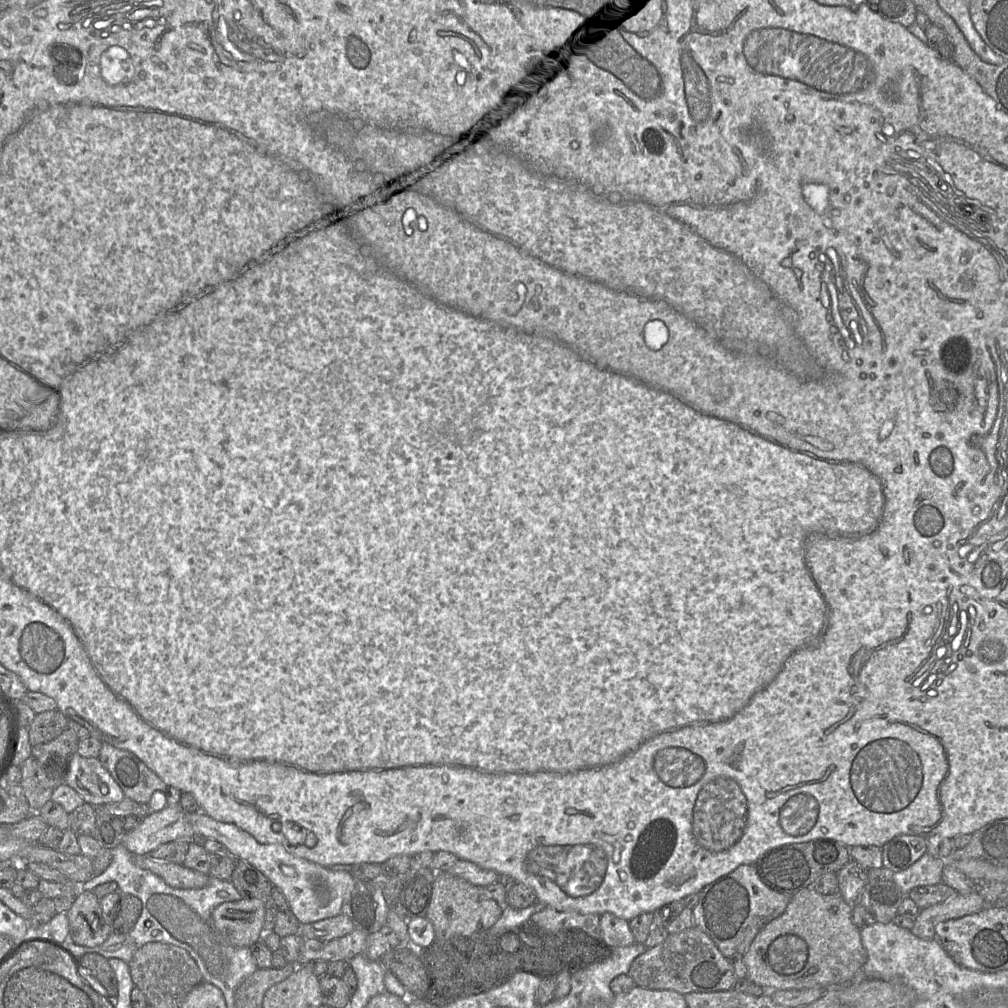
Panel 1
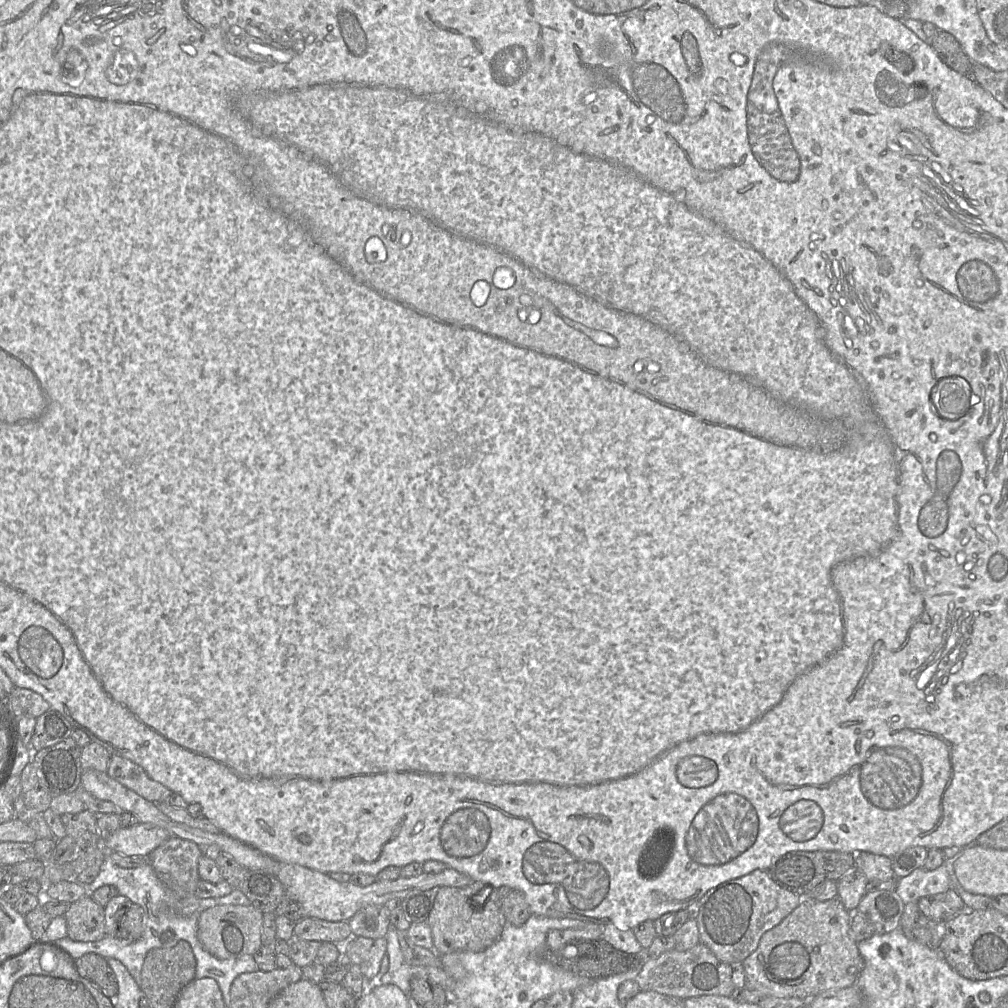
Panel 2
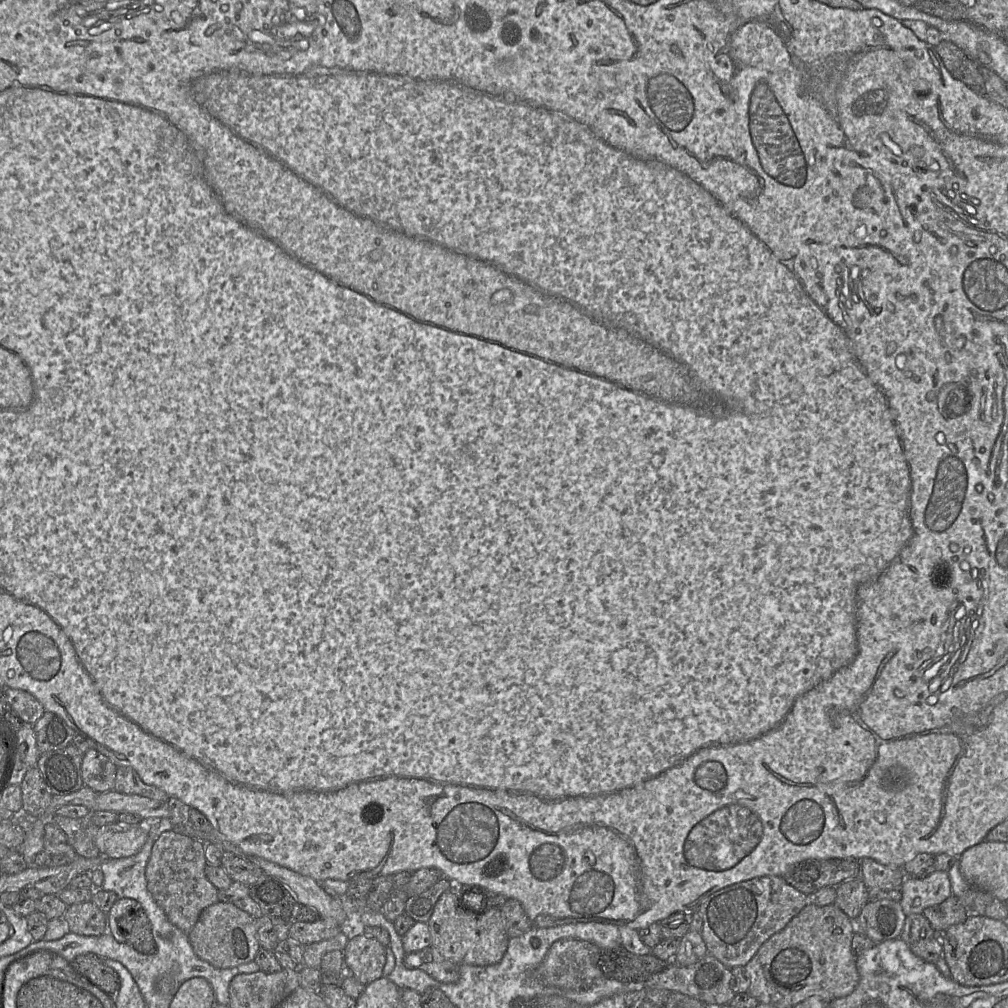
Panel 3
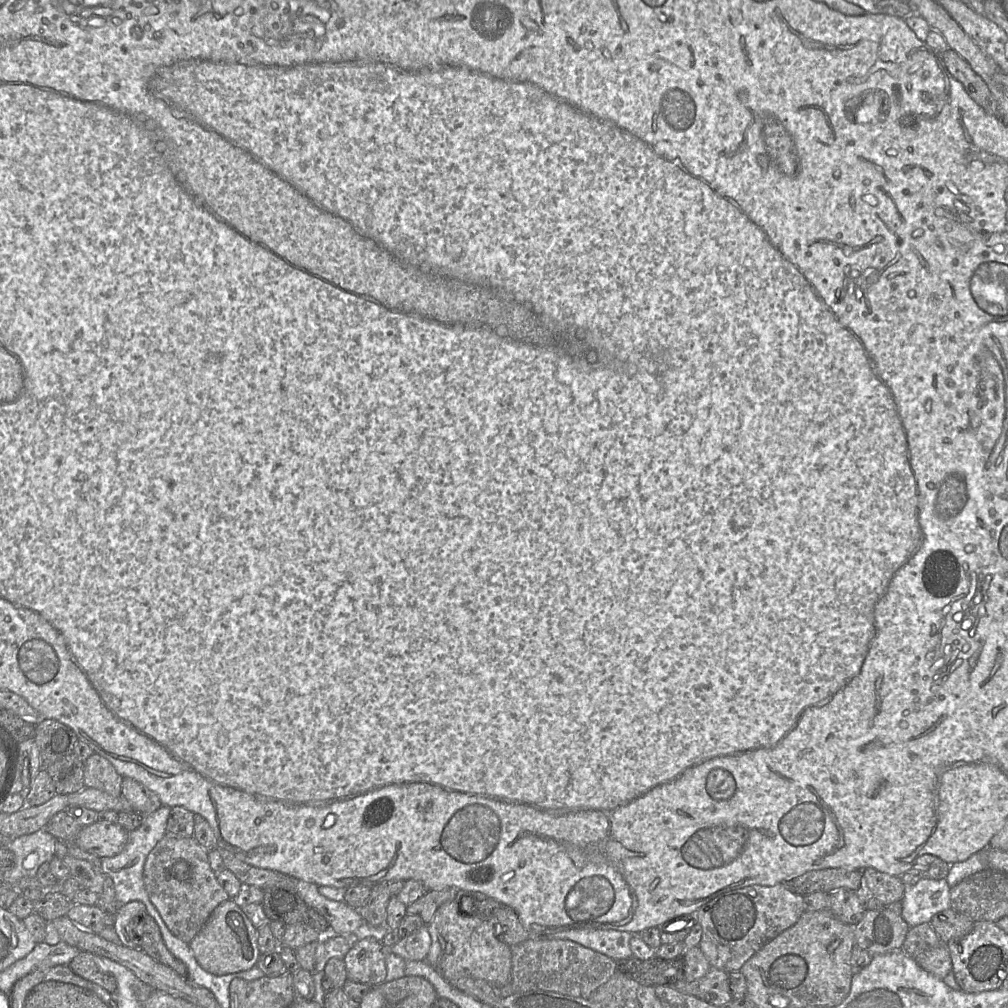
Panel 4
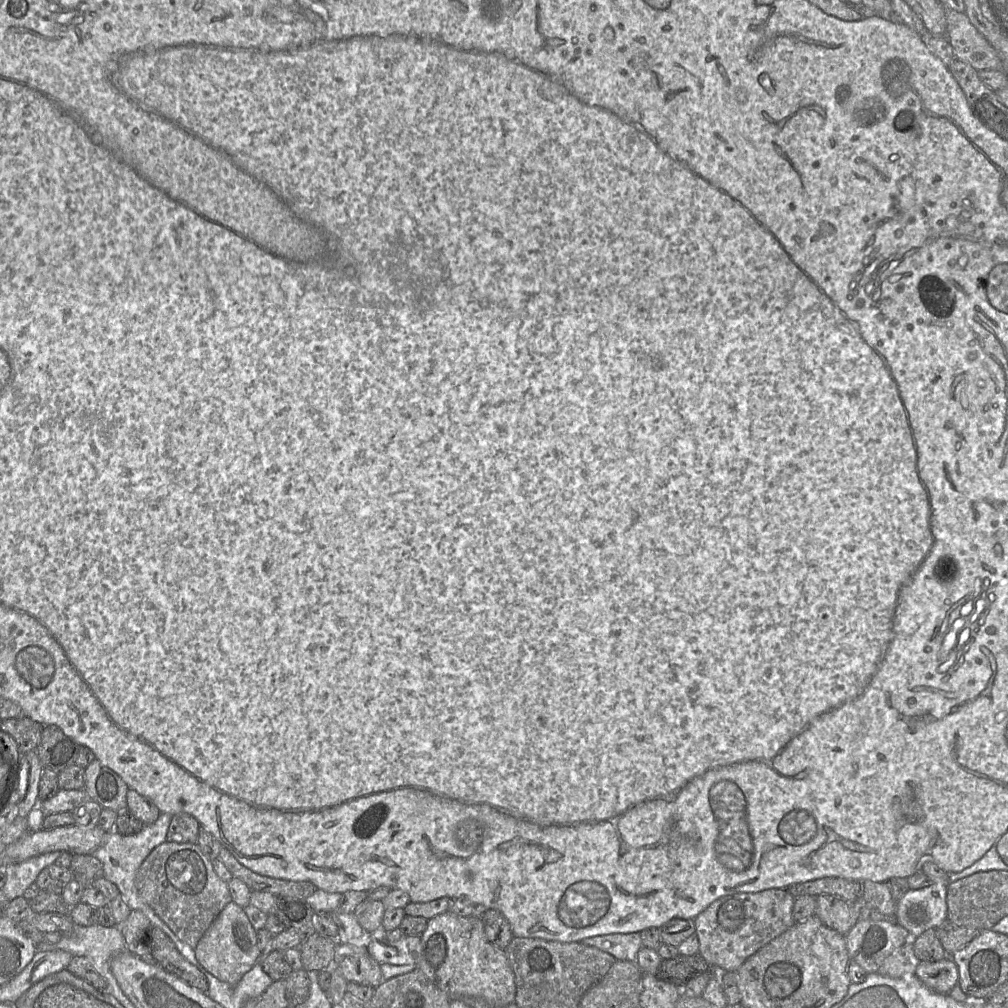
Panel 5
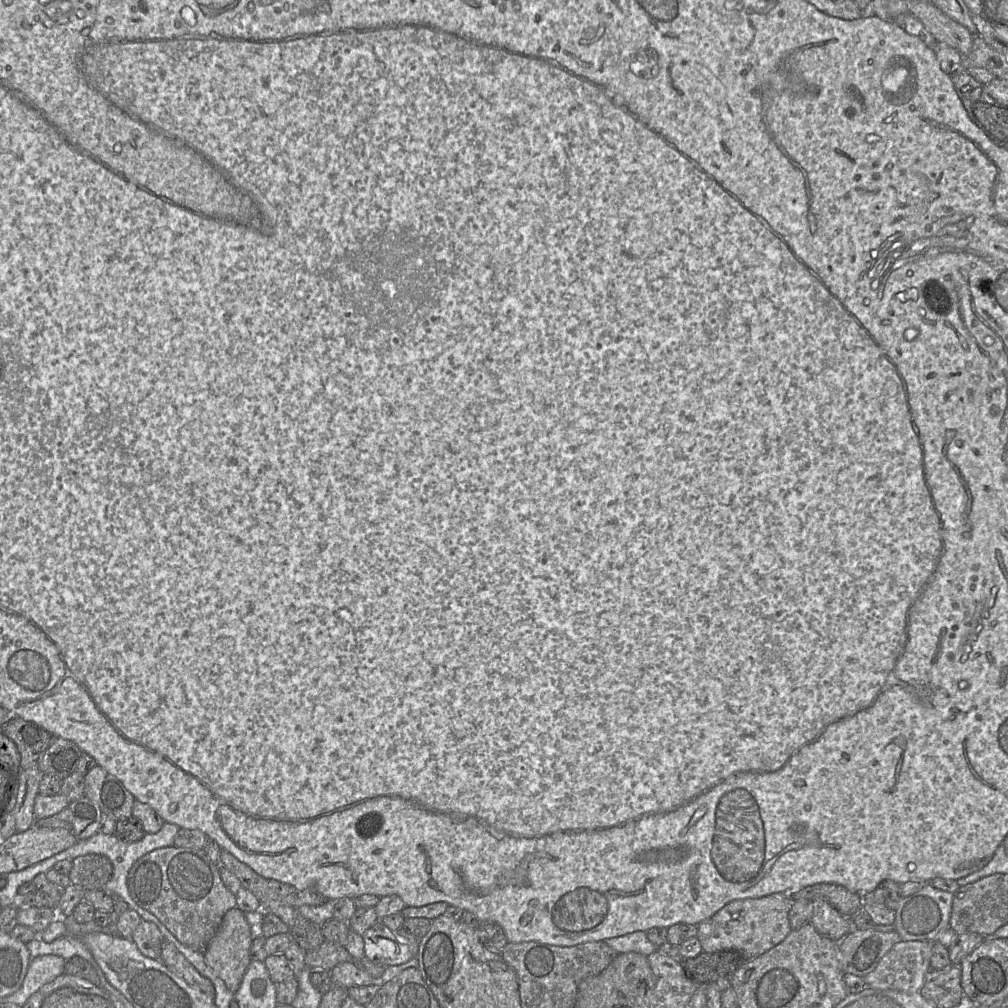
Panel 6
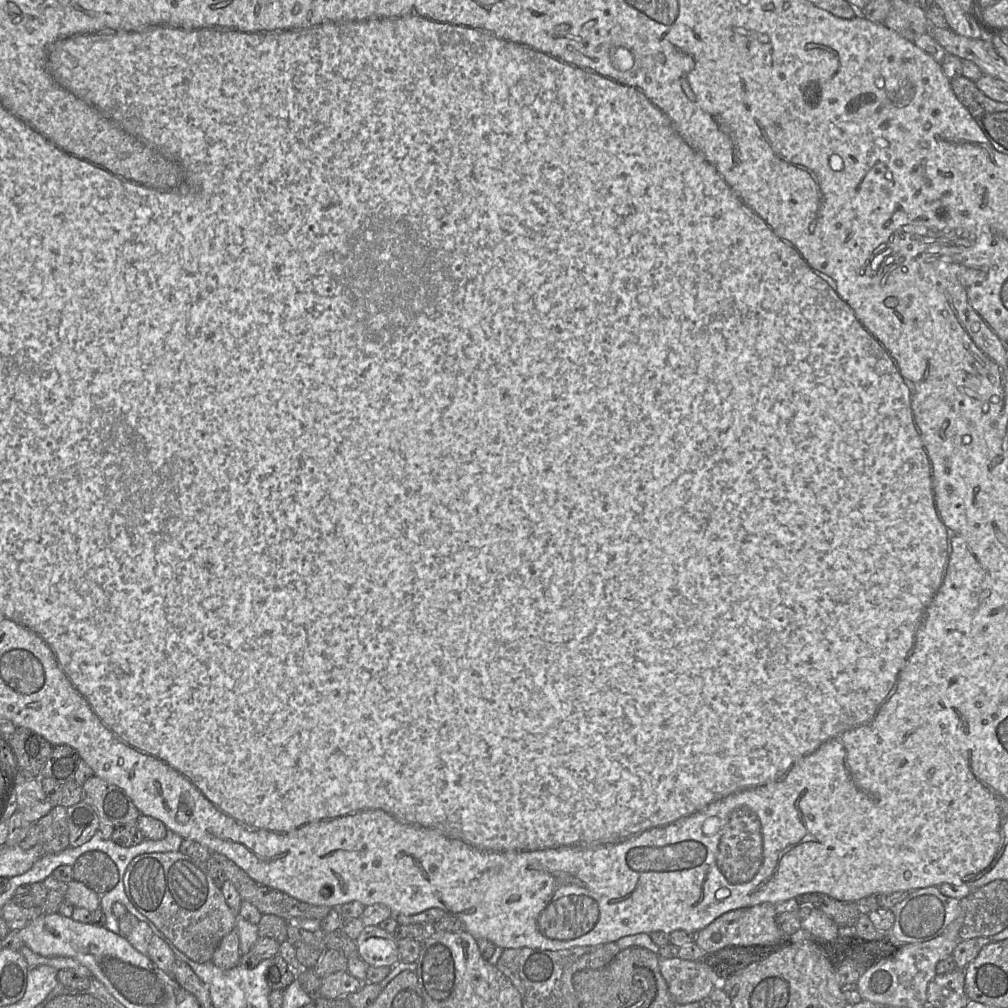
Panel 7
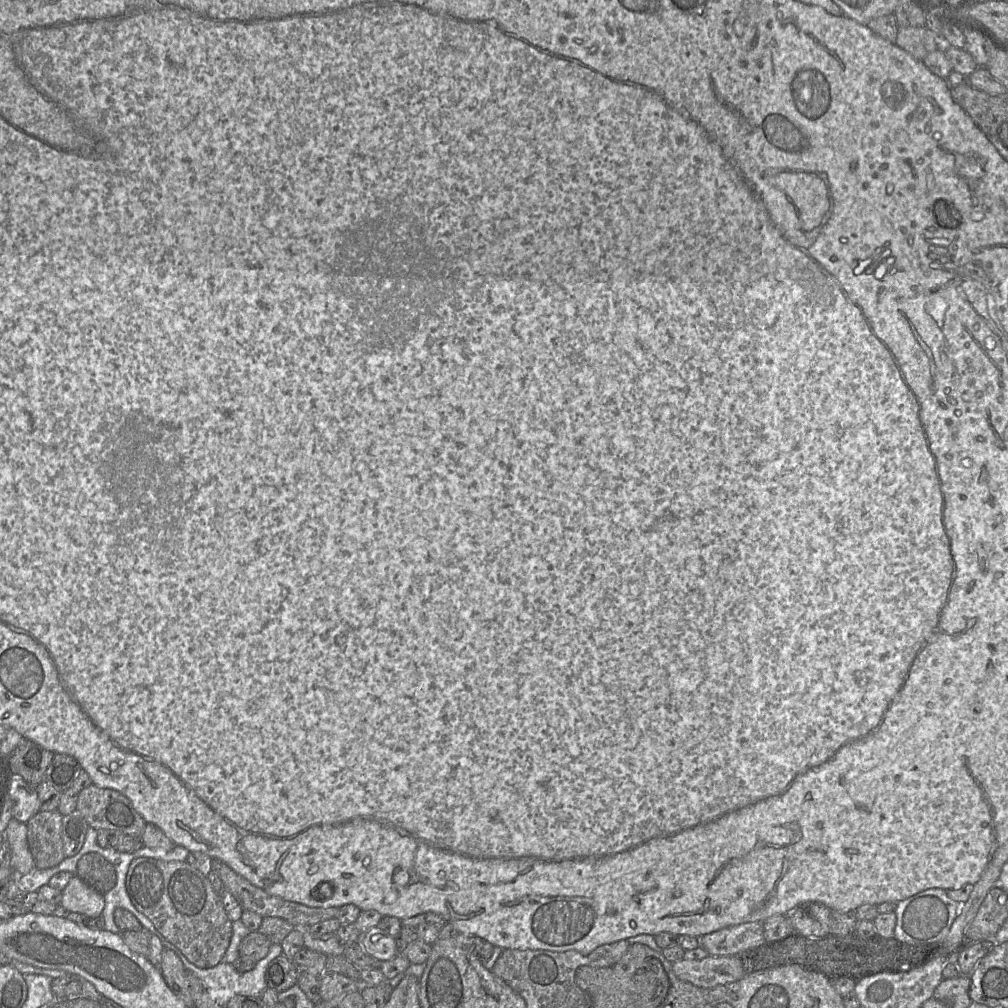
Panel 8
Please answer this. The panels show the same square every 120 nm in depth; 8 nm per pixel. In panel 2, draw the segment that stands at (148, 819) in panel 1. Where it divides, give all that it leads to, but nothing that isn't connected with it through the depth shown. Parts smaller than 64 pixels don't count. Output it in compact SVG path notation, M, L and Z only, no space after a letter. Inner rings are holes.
M139 822L130 827L121 827L108 839L102 840L104 849L126 856L145 856L169 838L169 833L154 824Z

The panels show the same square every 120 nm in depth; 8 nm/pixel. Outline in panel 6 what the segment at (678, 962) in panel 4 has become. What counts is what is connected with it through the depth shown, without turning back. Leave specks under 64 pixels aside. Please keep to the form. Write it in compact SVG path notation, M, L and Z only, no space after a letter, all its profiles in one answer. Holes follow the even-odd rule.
M736 950L703 951L694 958L682 959L687 977L699 985L716 983L723 977L730 978L743 962L744 958Z

